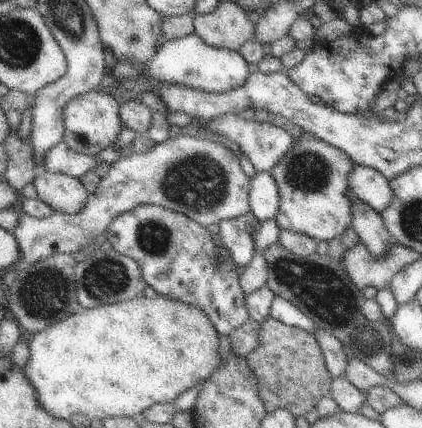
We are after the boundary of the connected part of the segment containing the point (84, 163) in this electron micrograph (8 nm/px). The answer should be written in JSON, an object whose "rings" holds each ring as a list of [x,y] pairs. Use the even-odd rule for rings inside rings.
{"rings":[[[61,141],[45,153],[44,166],[40,168],[52,173],[59,171],[81,180],[86,172],[96,168],[98,162],[97,158],[78,153]]]}

